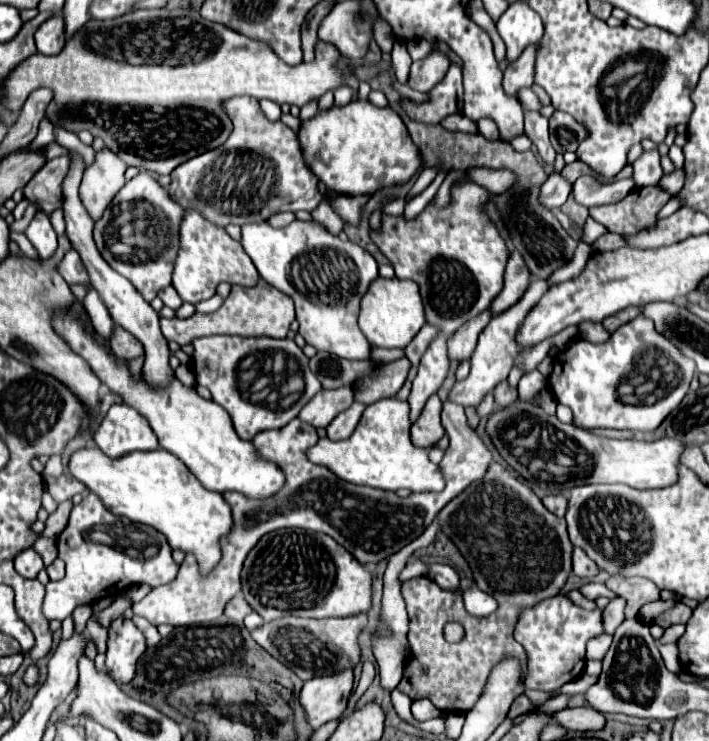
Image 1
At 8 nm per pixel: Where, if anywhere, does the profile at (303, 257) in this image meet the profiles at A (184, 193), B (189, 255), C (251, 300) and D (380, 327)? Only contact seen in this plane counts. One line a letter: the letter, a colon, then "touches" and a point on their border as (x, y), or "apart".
A: touches (253, 220)
B: touches (250, 259)
C: touches (284, 292)
D: touches (358, 314)

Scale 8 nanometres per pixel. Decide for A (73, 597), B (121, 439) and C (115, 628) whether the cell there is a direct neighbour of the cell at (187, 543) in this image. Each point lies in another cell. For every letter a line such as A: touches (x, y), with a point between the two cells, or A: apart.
A: touches (132, 520)
B: touches (124, 455)
C: apart

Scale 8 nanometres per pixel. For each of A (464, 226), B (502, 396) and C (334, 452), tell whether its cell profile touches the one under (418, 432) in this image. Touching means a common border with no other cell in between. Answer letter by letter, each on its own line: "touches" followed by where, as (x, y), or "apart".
A: touches (423, 406)
B: apart
C: touches (412, 441)

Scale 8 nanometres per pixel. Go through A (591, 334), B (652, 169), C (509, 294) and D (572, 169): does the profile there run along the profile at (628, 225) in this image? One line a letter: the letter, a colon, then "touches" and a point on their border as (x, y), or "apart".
A: apart
B: touches (645, 185)
C: apart
D: apart

